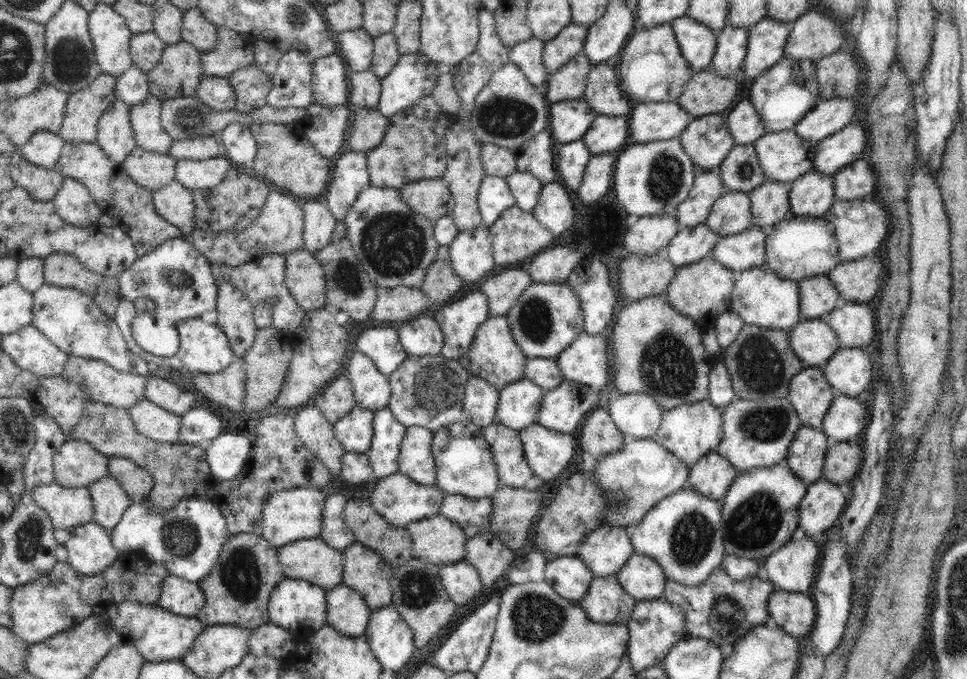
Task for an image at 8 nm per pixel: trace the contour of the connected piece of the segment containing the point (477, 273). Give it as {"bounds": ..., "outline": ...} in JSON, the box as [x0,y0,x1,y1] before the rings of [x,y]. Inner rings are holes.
{"bounds":[448,227,494,282],"outline":[[[488,227],[459,232],[448,245],[452,268],[464,282],[476,282],[494,268]]]}

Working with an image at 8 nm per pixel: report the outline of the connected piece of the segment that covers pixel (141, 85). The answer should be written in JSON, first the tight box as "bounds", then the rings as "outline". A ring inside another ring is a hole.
{"bounds":[115,66,149,104],"outline":[[[132,66],[117,76],[115,99],[126,104],[138,104],[149,95],[147,73],[138,66]]]}

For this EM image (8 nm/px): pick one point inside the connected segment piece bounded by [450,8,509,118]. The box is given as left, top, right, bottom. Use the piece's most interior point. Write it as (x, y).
(490, 54)

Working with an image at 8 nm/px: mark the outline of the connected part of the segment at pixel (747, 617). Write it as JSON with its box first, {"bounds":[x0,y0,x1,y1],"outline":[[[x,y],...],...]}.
{"bounds":[663,568,776,658],"outline":[[[722,568],[710,572],[709,578],[698,587],[684,587],[682,584],[666,580],[663,597],[682,608],[684,630],[691,637],[710,640],[728,658],[732,645],[742,638],[752,627],[770,623],[768,599],[776,588],[769,580],[750,576],[745,580],[733,580]]]}

